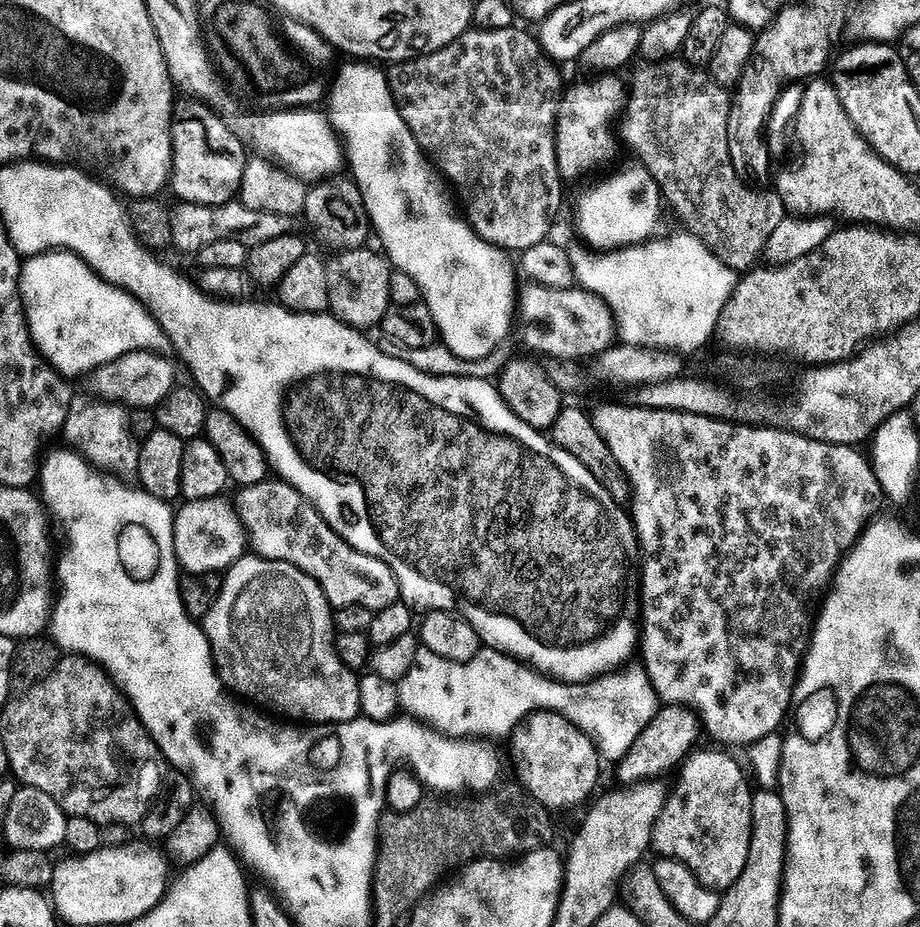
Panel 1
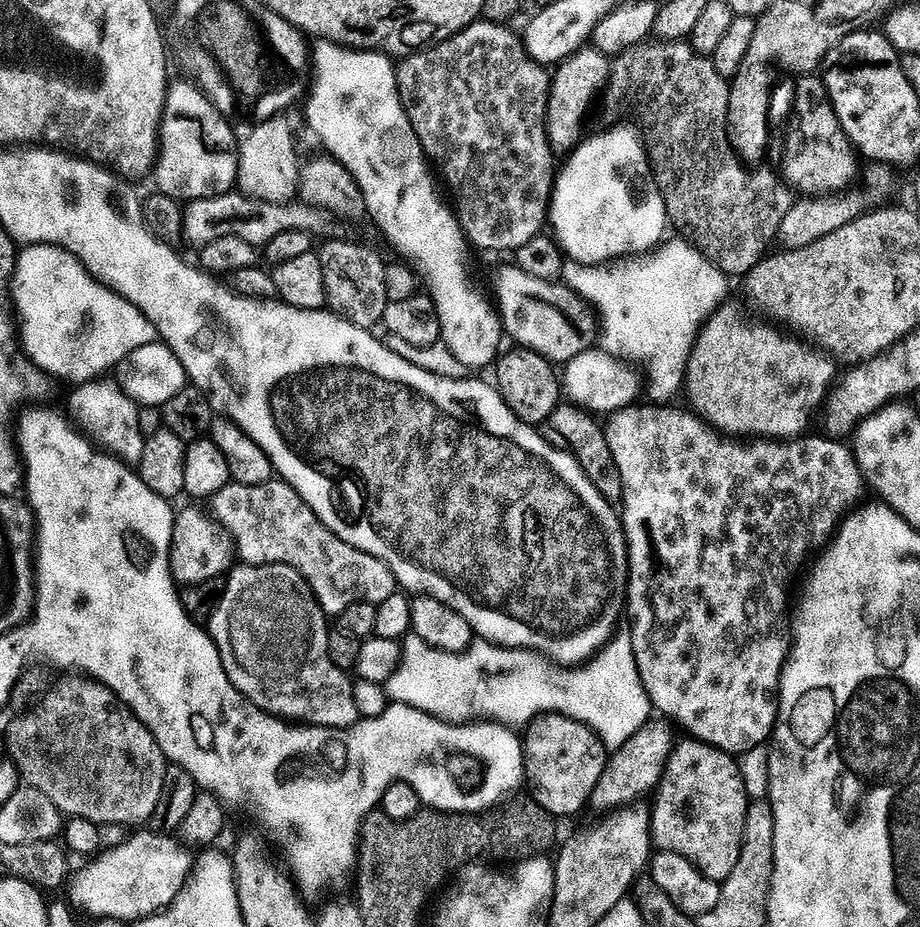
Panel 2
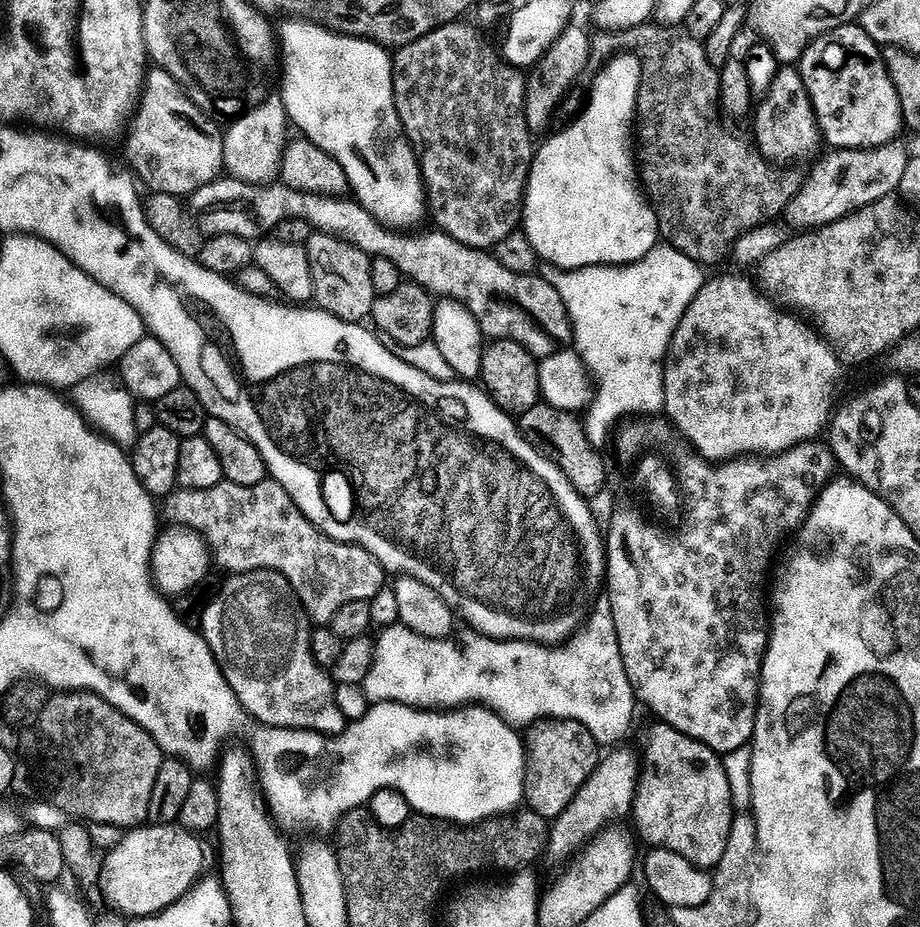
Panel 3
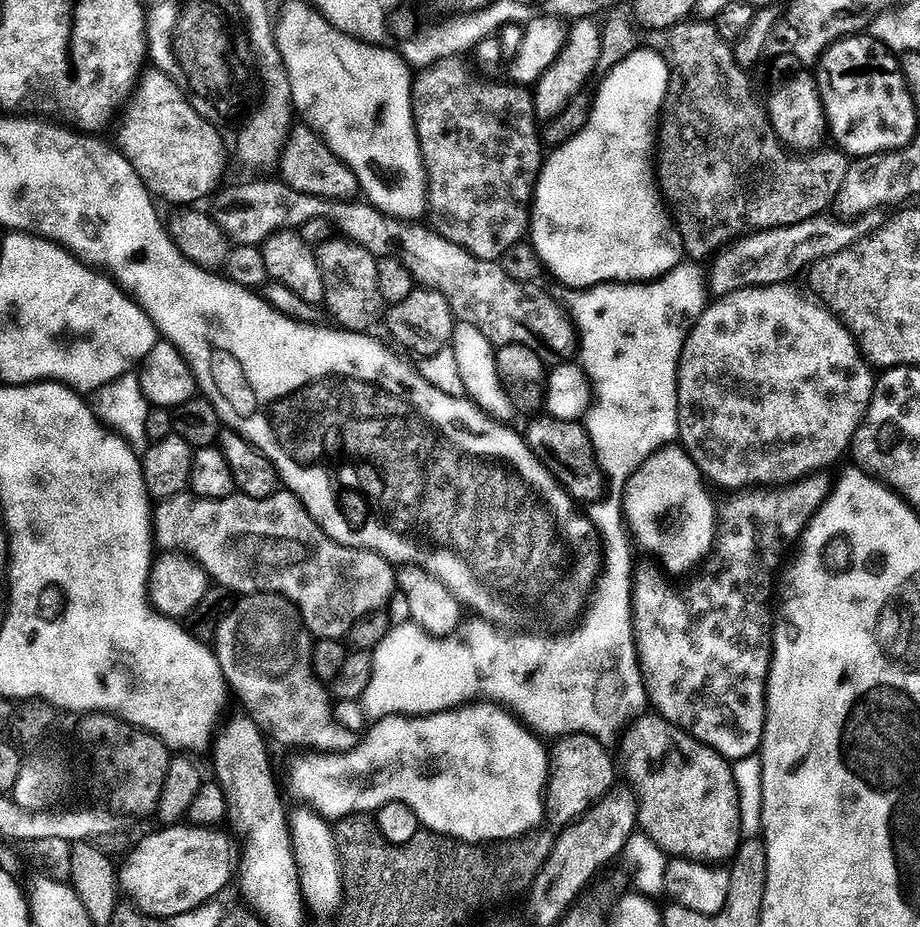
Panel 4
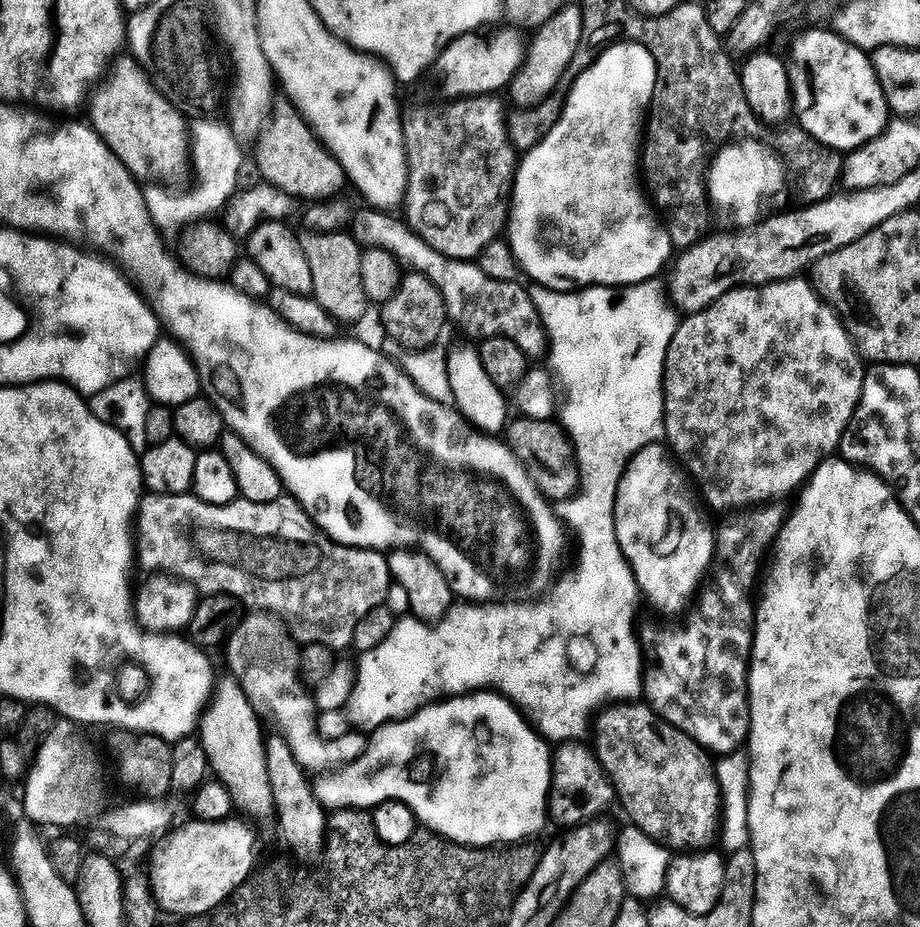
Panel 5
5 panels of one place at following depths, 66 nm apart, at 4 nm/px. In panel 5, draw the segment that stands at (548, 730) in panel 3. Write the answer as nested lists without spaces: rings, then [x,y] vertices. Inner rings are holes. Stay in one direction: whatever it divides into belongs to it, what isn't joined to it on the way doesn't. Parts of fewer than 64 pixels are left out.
[[[561,743],[552,757],[552,795],[548,802],[548,811],[551,823],[564,828],[563,830],[599,821],[601,819],[599,816],[611,804],[617,803],[616,789],[604,773],[604,768],[596,759],[593,749],[583,748],[576,743]]]

